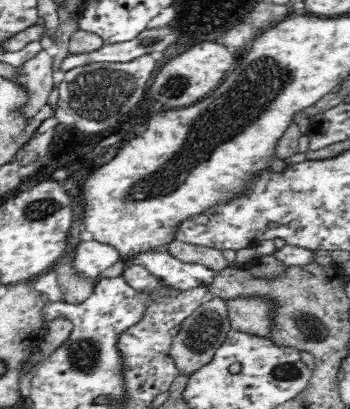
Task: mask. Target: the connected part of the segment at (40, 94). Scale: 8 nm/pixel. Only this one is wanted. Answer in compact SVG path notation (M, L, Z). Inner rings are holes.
M42 48L33 58L18 68L16 82L28 90L30 101L22 107L22 114L31 119L43 105L48 103L48 95L54 87L52 82L52 61L54 50Z

